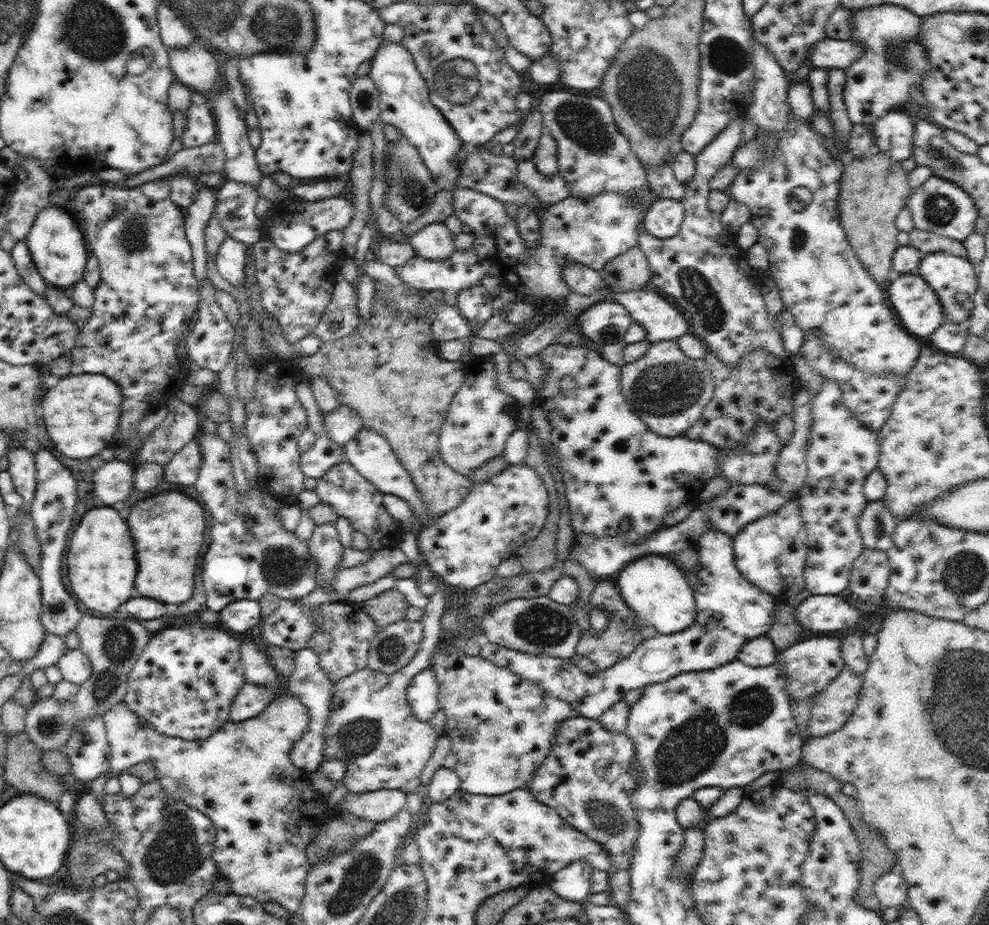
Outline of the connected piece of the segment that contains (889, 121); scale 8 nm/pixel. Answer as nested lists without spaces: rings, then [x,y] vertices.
[[[892,110],[872,124],[875,147],[892,160],[901,162],[911,158],[914,136],[913,118]]]

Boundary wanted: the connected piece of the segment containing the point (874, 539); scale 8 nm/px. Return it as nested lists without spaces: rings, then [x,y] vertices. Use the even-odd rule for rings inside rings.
[[[882,499],[868,500],[858,521],[858,532],[865,548],[882,551],[892,548],[897,523]]]

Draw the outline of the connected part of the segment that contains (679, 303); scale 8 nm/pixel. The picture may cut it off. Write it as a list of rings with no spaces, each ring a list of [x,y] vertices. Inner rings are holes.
[[[739,116],[732,120],[732,122],[724,129],[720,131],[720,134],[710,143],[708,146],[704,147],[704,150],[695,156],[695,175],[686,185],[684,189],[684,196],[682,201],[683,207],[685,208],[685,217],[680,227],[679,234],[673,236],[672,238],[656,238],[652,236],[644,227],[643,227],[643,218],[640,222],[640,226],[637,228],[639,230],[639,239],[638,245],[640,249],[644,252],[646,259],[648,260],[650,269],[651,269],[651,280],[649,283],[656,287],[656,292],[662,296],[668,298],[673,304],[683,313],[687,313],[688,319],[692,320],[691,331],[696,334],[696,336],[707,346],[708,352],[716,355],[720,360],[724,361],[728,366],[735,367],[737,362],[745,355],[748,354],[751,350],[764,349],[769,353],[775,354],[776,356],[785,356],[786,350],[783,347],[783,340],[781,334],[772,327],[770,323],[770,317],[768,317],[768,310],[766,310],[766,305],[764,301],[764,295],[762,295],[762,280],[764,274],[760,270],[754,269],[746,258],[745,252],[740,250],[739,246],[735,241],[735,232],[724,228],[724,225],[721,223],[720,217],[716,216],[710,209],[708,204],[709,194],[711,191],[710,180],[714,178],[714,175],[723,167],[725,167],[729,162],[731,162],[734,151],[739,147],[740,139],[742,138],[742,127],[743,122],[745,121],[746,116]]]

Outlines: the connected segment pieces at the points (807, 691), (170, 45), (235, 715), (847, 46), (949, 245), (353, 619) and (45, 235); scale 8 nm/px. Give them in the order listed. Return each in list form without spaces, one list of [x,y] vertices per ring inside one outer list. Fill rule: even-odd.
[[[812,636],[810,640],[798,640],[798,642],[778,652],[775,664],[787,674],[785,693],[795,700],[802,700],[807,696],[822,692],[843,669],[842,639],[837,637]]]
[[[166,4],[157,6],[157,21],[162,42],[168,50],[186,48],[185,46],[198,39]]]
[[[244,683],[241,686],[235,699],[232,701],[230,709],[230,721],[240,722],[254,718],[262,712],[276,697],[283,694],[283,687],[279,690],[269,690],[265,686],[258,686],[252,683]]]
[[[826,37],[815,42],[809,52],[808,63],[812,68],[847,69],[860,59],[861,48],[852,40],[836,40]]]
[[[915,228],[909,232],[909,237],[909,245],[920,251],[923,256],[936,251],[944,251],[944,253],[950,253],[950,255],[968,258],[965,244],[959,240],[948,238],[948,236]]]
[[[348,601],[320,605],[319,614],[325,621],[312,633],[307,647],[317,654],[319,665],[332,682],[335,683],[366,667],[372,639],[379,631],[376,621],[356,604]]]
[[[50,204],[42,209],[25,239],[32,261],[48,285],[56,285],[62,290],[69,291],[83,279],[88,259],[88,246],[76,220],[65,208]]]

